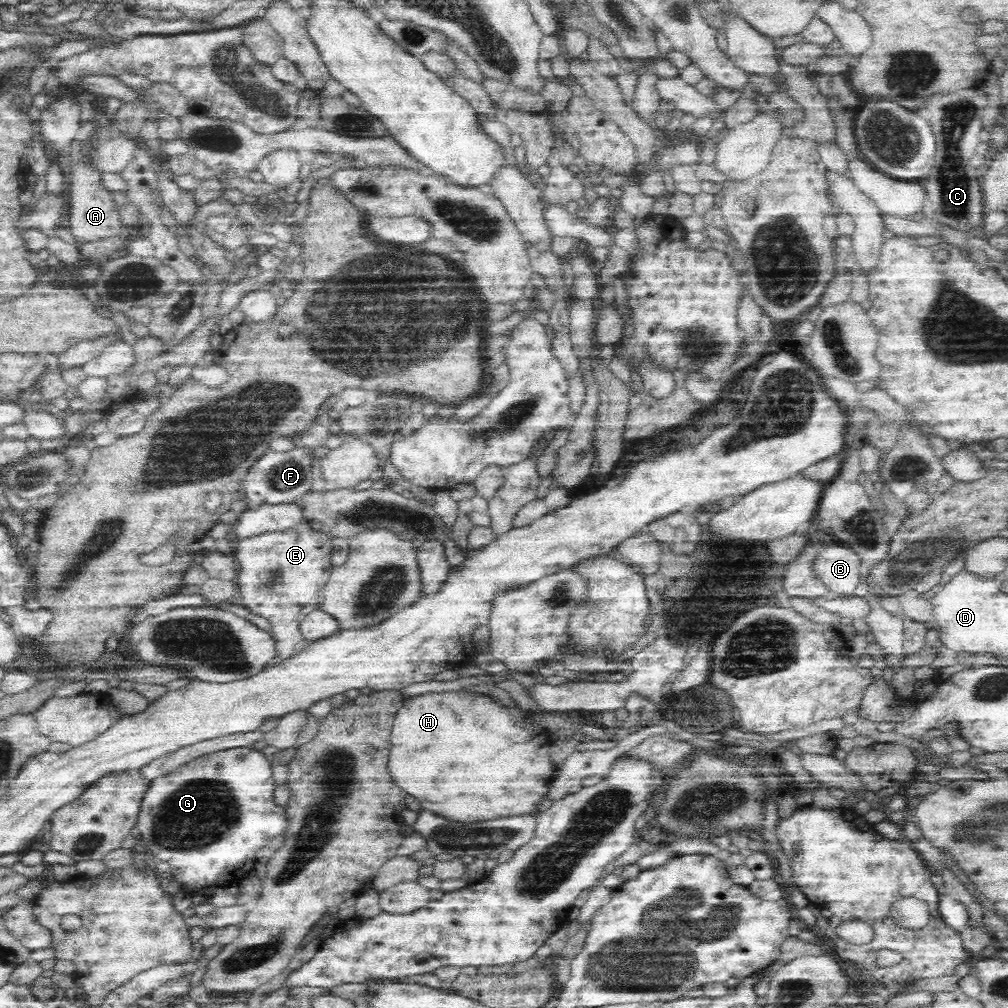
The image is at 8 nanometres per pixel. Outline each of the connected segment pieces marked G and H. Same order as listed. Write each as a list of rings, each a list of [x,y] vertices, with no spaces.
[[[238,747],[228,750],[212,752],[206,756],[189,760],[187,763],[178,765],[164,776],[157,776],[149,781],[148,788],[145,790],[142,800],[139,802],[139,814],[135,827],[140,830],[138,842],[150,850],[155,860],[160,860],[160,868],[166,869],[170,876],[174,877],[188,893],[202,891],[204,887],[221,887],[227,884],[240,883],[248,874],[252,874],[254,865],[256,864],[256,852],[264,846],[270,846],[272,840],[276,838],[284,838],[284,832],[288,828],[288,816],[286,816],[286,808],[276,804],[274,792],[276,792],[276,780],[272,775],[272,761],[270,757],[262,753],[260,750],[252,750],[252,747]]]
[[[458,691],[431,692],[404,699],[389,736],[387,771],[403,792],[416,798],[423,810],[458,822],[482,822],[530,814],[553,782],[549,738],[517,708],[504,708],[488,696]]]

